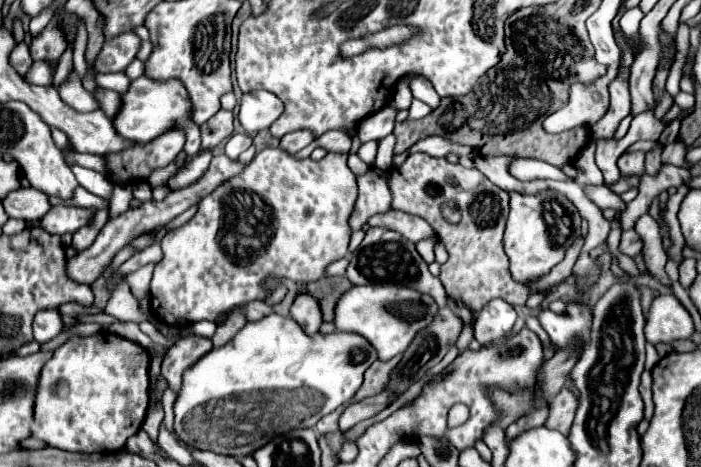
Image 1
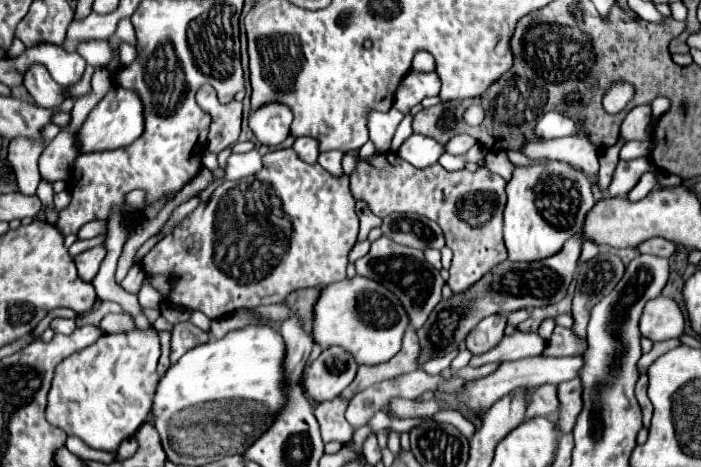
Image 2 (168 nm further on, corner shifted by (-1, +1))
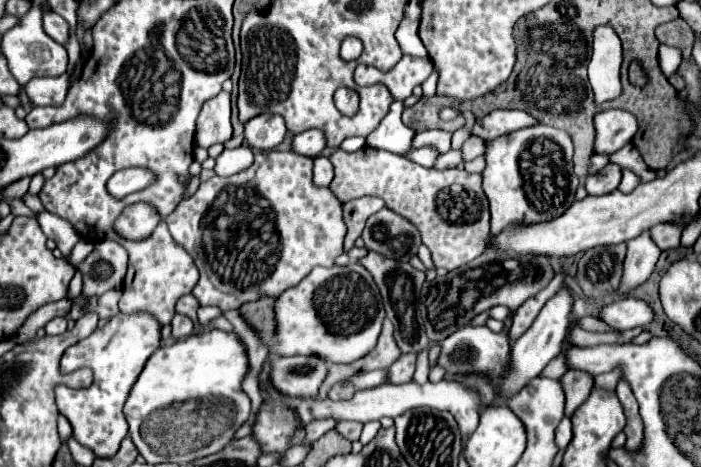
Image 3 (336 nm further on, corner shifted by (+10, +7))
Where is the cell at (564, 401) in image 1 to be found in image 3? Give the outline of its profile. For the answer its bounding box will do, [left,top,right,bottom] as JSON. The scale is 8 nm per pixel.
[560,369,594,417]

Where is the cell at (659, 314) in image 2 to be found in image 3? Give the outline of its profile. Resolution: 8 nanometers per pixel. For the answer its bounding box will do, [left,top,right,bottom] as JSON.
[602,297,654,331]

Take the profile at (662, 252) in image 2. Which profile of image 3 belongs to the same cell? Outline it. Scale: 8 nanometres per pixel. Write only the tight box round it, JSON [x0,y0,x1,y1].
[650,223,682,249]

